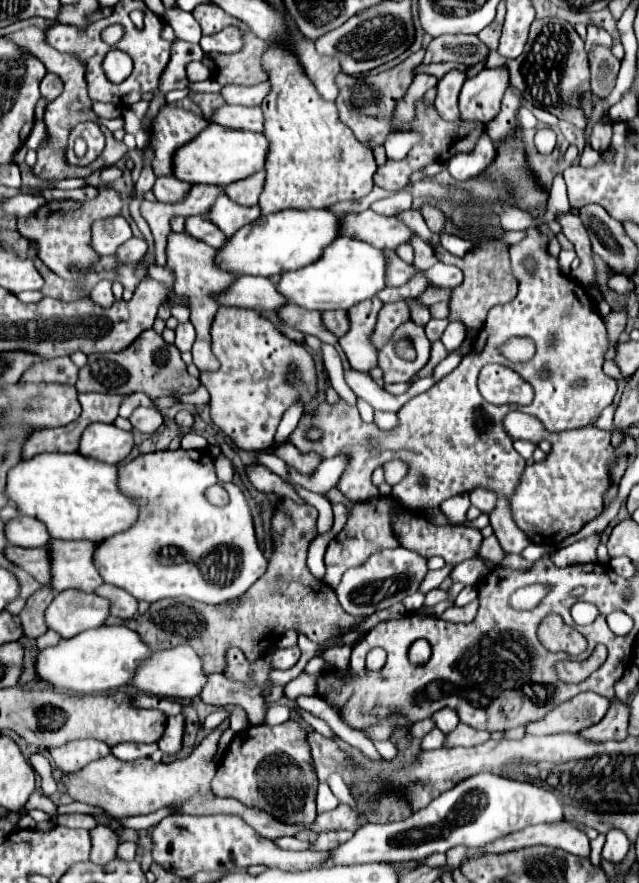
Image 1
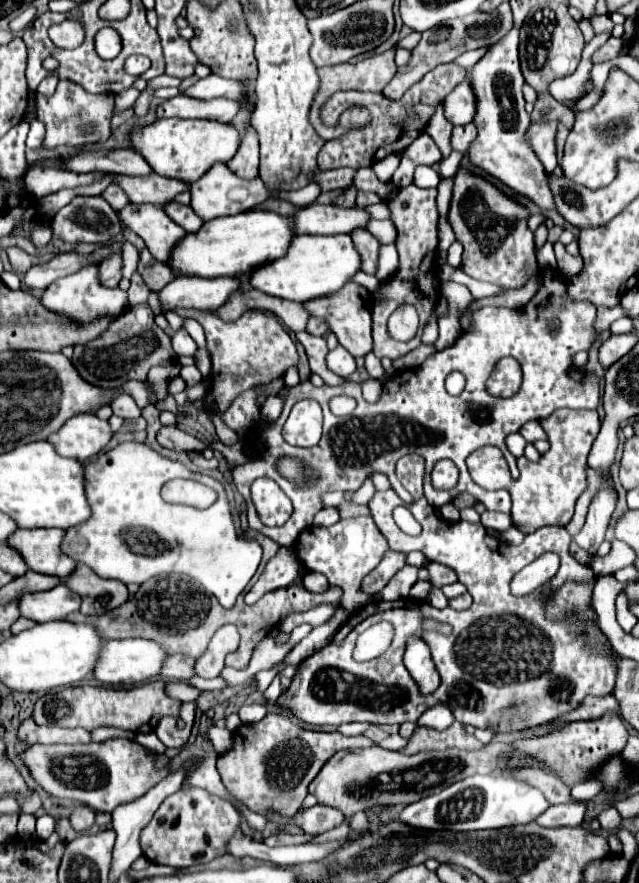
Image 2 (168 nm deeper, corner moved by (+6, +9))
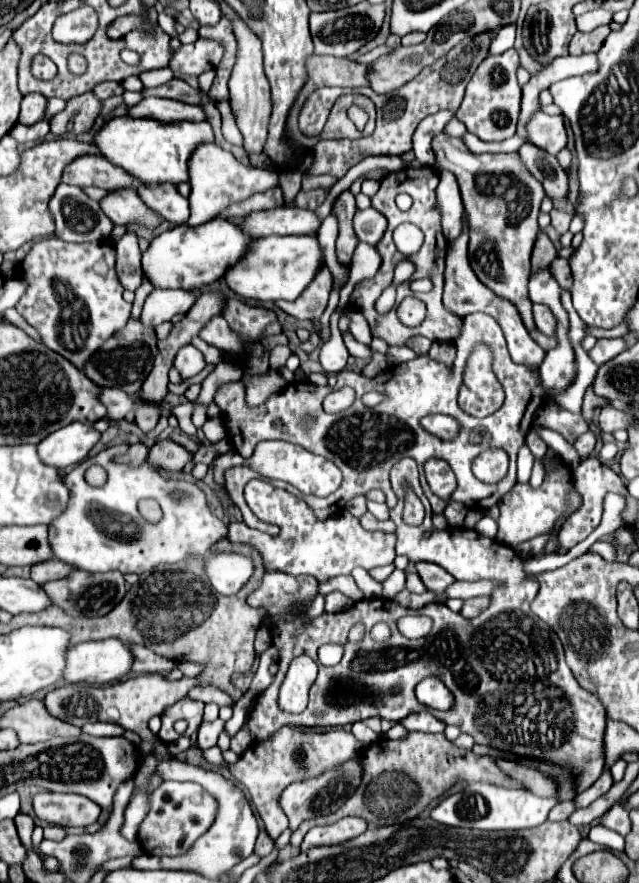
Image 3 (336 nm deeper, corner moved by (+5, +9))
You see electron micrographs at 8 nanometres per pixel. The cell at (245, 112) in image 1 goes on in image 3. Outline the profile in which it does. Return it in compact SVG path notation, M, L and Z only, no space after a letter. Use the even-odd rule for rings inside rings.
M144 98L136 106L126 108L128 116L134 118L154 118L160 122L178 122L178 120L204 120L204 110L194 104L184 104L168 98Z

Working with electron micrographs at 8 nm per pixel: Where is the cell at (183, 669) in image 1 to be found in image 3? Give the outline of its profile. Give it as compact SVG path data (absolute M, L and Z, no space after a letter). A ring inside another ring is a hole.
M106 638L106 640L96 640L96 642L82 642L82 644L74 644L70 646L70 650L66 650L66 674L64 674L64 682L70 684L94 684L94 686L102 686L102 684L112 684L122 680L122 676L130 674L134 656L130 652L130 648L118 640L118 638Z

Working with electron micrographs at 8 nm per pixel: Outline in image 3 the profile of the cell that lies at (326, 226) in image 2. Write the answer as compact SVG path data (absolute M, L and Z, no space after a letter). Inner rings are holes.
M280 206L272 210L250 212L238 224L242 226L250 238L262 238L270 234L286 236L286 234L308 234L320 228L320 220L312 210L296 208L296 206Z

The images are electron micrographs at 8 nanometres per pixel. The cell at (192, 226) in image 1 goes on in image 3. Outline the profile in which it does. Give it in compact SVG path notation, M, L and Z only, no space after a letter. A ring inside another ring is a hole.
M152 184L146 186L146 190L136 190L142 202L150 206L156 214L160 214L164 220L174 222L174 224L186 224L190 210L188 210L188 200L180 196L174 184Z

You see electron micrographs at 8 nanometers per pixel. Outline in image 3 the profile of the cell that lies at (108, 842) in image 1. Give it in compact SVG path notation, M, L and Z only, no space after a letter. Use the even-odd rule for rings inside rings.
M42 792L34 796L34 812L46 824L90 826L100 816L100 806L78 794Z

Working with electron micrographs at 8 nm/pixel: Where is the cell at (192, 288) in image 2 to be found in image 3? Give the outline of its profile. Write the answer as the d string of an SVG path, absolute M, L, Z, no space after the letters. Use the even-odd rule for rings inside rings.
M152 290L146 298L140 322L156 328L176 314L186 314L194 302L196 294L190 290Z

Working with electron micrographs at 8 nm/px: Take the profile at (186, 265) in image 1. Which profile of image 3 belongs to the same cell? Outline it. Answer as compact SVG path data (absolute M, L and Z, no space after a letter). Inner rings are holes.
M110 190L100 200L100 206L104 214L120 226L142 224L148 228L156 228L162 222L162 218L140 200L136 190Z

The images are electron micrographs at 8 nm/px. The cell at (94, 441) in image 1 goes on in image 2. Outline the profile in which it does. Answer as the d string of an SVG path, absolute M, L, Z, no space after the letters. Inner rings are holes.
M79 414L69 418L57 432L49 436L49 442L61 456L87 460L97 456L111 440L113 430L107 420L95 414Z

